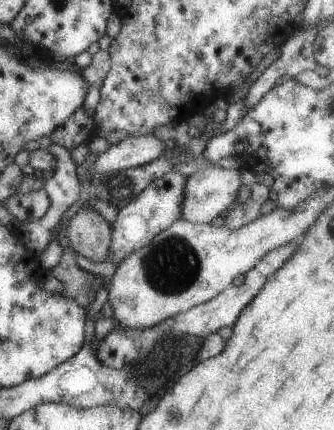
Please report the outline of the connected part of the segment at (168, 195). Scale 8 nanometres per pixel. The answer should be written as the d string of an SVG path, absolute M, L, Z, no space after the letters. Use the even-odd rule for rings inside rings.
M167 171L148 184L137 196L134 196L122 209L118 209L115 221L111 224L111 236L106 261L113 261L115 266L130 252L146 245L158 232L165 230L180 216L182 200L184 199L184 186L186 176L179 171Z

